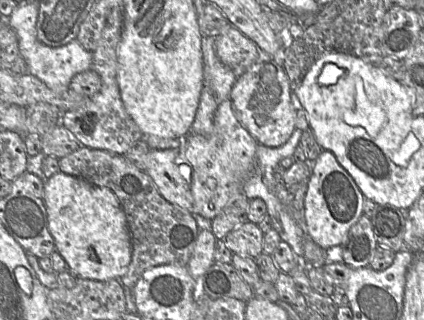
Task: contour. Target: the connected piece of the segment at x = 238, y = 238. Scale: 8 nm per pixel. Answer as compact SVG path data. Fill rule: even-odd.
M248 220L229 232L223 240L232 253L256 259L263 252L263 236L258 224Z

